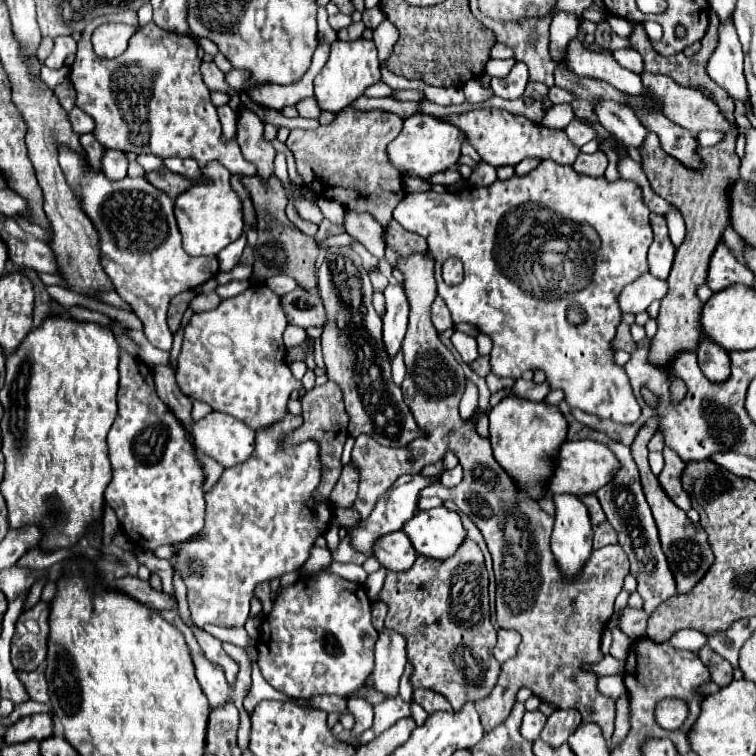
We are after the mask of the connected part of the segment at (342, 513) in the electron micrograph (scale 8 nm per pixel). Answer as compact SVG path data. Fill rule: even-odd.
M350 506L350 508L334 508L334 516L332 516L334 524L346 528L346 526L354 526L358 520L360 520L360 514L356 512L354 506Z

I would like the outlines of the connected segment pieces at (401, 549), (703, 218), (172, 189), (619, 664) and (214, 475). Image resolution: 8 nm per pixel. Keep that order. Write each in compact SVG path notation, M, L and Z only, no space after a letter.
M402 530L392 532L390 536L382 536L374 544L374 556L386 570L394 572L406 572L414 560L416 560L416 550L412 548L412 542L408 536L404 536Z
M652 132L648 134L648 140L644 140L644 172L652 184L652 190L674 204L686 224L686 240L678 248L672 272L668 276L670 290L666 298L662 300L660 316L658 316L658 332L652 340L652 350L650 350L650 360L652 364L662 364L666 366L674 354L682 350L696 350L696 344L702 336L700 332L700 308L704 306L696 294L698 286L706 282L708 274L708 264L724 228L730 224L728 218L728 188L734 180L738 180L738 170L740 170L740 158L734 152L736 146L736 136L732 132L726 134L726 140L712 146L712 148L700 148L700 156L704 158L704 168L702 170L692 170L682 166L678 160L672 156L666 156L660 148L658 136Z
M158 168L158 170L152 170L152 172L146 172L144 178L146 178L148 182L152 182L152 186L158 186L162 192L166 192L172 200L174 200L180 192L184 192L184 190L188 190L188 188L192 186L186 178L182 178L182 176L178 178L176 174L166 172L164 168Z
M610 654L606 655L599 663L582 665L582 668L596 673L598 676L608 676L623 674L625 670L625 662L616 660Z
M194 448L194 454L200 460L200 464L204 464L204 476L206 476L204 478L204 492L210 492L214 488L214 484L220 480L224 466L216 464L216 460L212 460L210 456L204 456L204 452L196 452L196 448Z

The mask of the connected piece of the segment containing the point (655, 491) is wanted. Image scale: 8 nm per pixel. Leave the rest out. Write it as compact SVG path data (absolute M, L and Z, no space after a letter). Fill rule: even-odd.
M652 418L638 432L638 438L632 444L632 456L634 456L634 460L638 464L638 470L640 470L640 482L642 482L642 488L644 488L644 496L646 496L646 500L650 504L650 510L652 510L652 516L654 516L654 522L656 522L656 528L658 528L660 544L664 548L668 566L672 568L672 574L676 576L676 588L678 588L680 594L684 594L684 592L690 592L692 586L696 586L704 578L708 568L712 566L712 548L708 546L706 534L698 532L698 528L688 520L686 512L676 508L676 504L672 504L672 500L668 500L666 492L658 484L658 478L650 472L648 448L646 446L648 446L652 434L656 432L656 426L658 426L658 418Z

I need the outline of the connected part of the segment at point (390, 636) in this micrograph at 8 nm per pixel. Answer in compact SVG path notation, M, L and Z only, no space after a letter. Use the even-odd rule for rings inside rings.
M382 628L378 632L378 640L374 646L376 668L372 672L372 680L378 692L394 698L398 694L398 682L406 664L406 642L396 630Z

